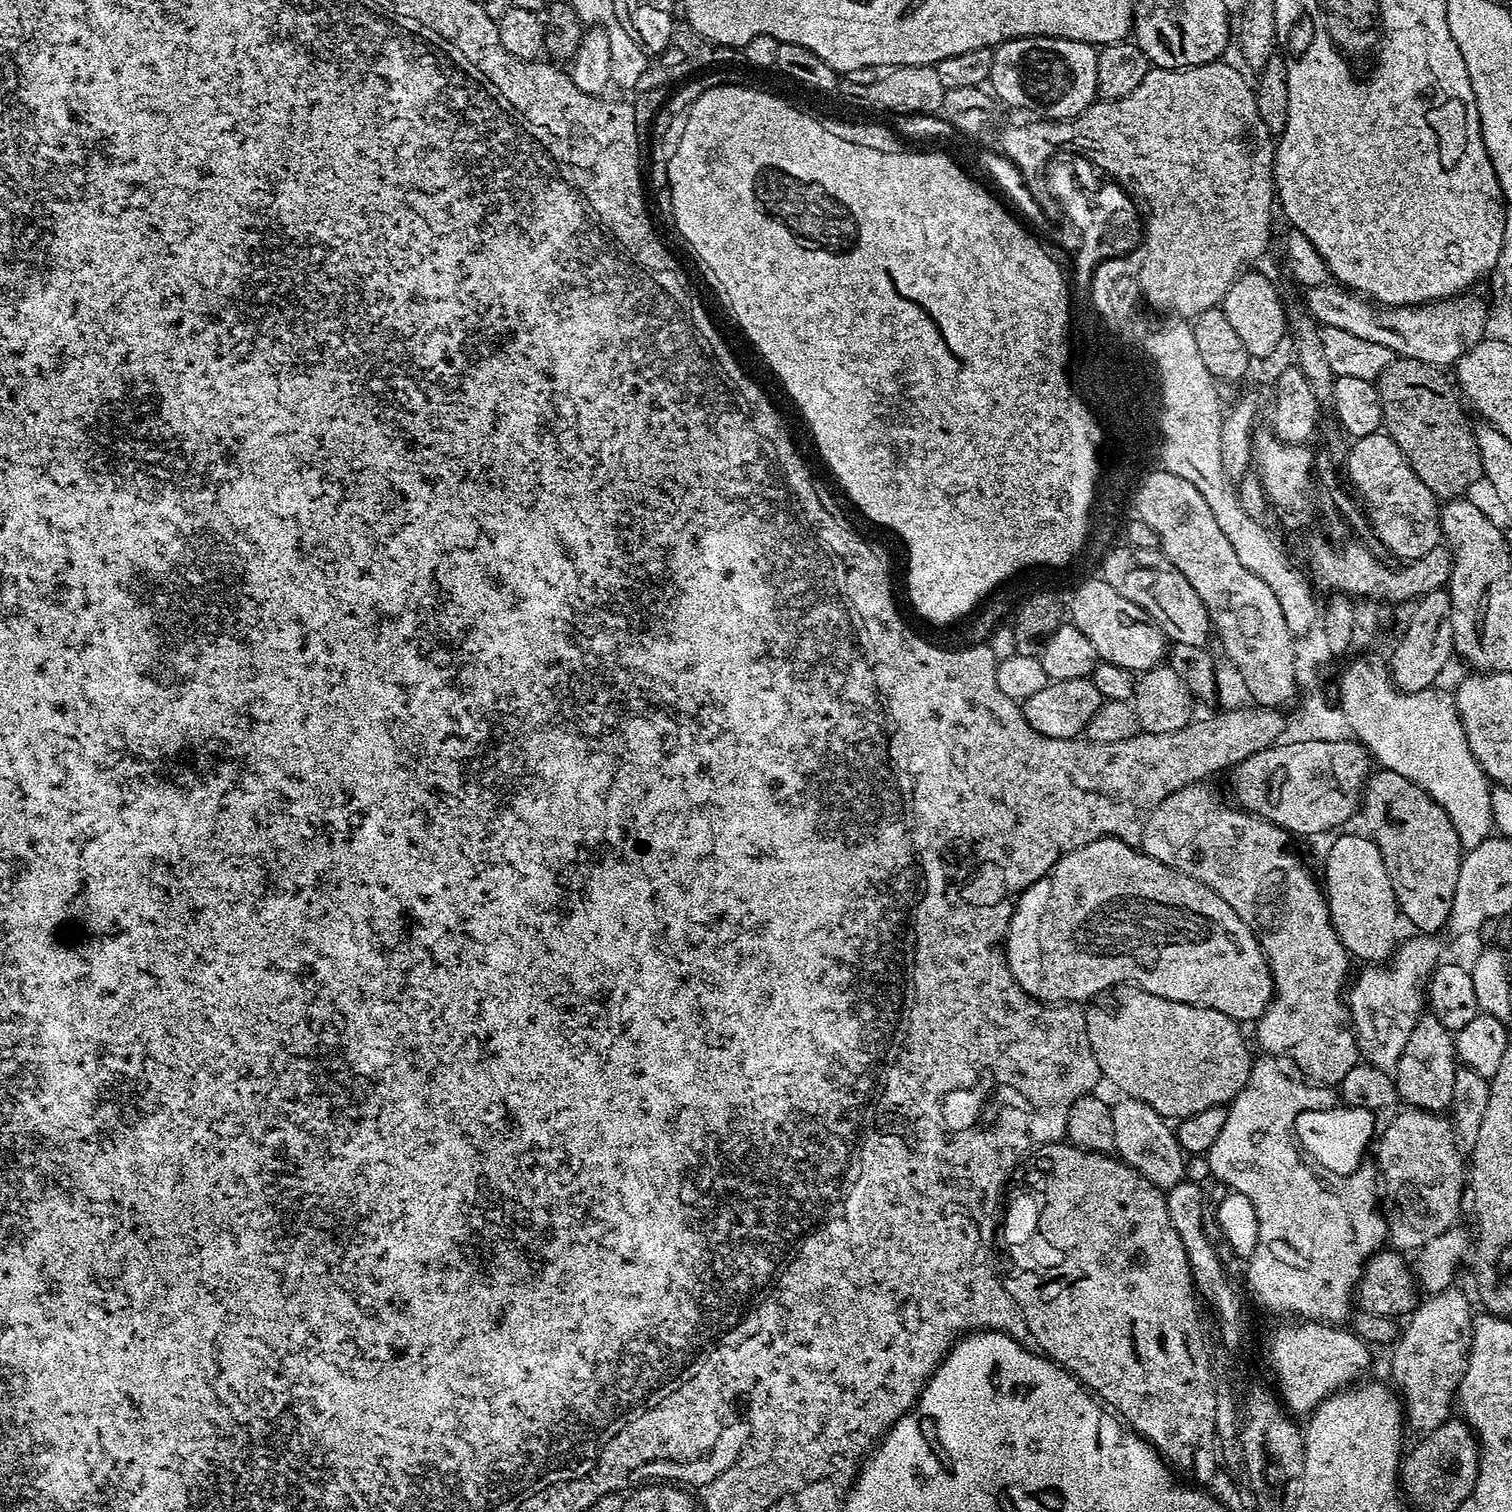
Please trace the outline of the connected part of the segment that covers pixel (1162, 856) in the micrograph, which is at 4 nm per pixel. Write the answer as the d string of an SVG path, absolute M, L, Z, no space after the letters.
M1208 782L1187 784L1182 786L1182 790L1174 790L1169 796L1162 798L1162 802L1158 802L1156 807L1147 813L1146 819L1143 821L1142 838L1140 839L1139 847L1150 858L1154 858L1182 874L1190 874L1190 878L1198 878L1198 882L1210 886L1210 890L1214 890L1214 894L1218 894L1218 898L1222 898L1222 902L1226 902L1226 906L1230 906L1230 910L1234 910L1234 914L1238 914L1238 918L1242 918L1242 922L1246 922L1249 930L1256 935L1256 940L1260 943L1261 950L1268 958L1268 968L1272 971L1272 983L1274 985L1274 999L1272 1003L1269 1004L1268 1008L1260 1016L1260 1019L1255 1021L1254 1024L1256 1040L1268 1051L1265 1053L1272 1058L1283 1058L1285 1061L1287 1061L1286 1059L1293 1060L1305 1072L1303 1075L1317 1085L1339 1086L1342 1078L1346 1078L1346 1074L1350 1074L1350 1070L1354 1070L1354 1066L1361 1063L1362 1053L1359 1044L1356 1042L1354 1025L1350 1019L1347 1003L1342 999L1346 981L1349 979L1348 963L1350 963L1350 957L1334 930L1332 919L1328 916L1328 898L1325 889L1317 877L1316 880L1312 877L1311 870L1288 849L1289 833L1285 832L1283 828L1274 826L1270 821L1262 819L1261 816L1254 816L1250 812L1233 806L1227 799L1224 801L1210 785L1211 783Z

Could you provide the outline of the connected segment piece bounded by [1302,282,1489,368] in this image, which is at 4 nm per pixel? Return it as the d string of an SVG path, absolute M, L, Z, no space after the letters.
M1329 282L1303 289L1302 299L1317 325L1346 330L1349 338L1378 342L1378 346L1386 346L1393 355L1403 359L1447 368L1485 337L1489 309L1486 302L1473 294L1467 292L1430 304L1385 306L1343 284Z

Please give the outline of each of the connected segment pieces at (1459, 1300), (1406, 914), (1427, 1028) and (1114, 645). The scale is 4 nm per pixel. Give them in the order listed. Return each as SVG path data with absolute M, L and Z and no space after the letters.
M1453 1286L1444 1292L1437 1292L1421 1299L1411 1316L1407 1317L1405 1324L1391 1349L1393 1350L1391 1383L1402 1397L1407 1423L1411 1427L1413 1424L1418 1430L1417 1433L1423 1434L1442 1426L1442 1422L1446 1422L1453 1415L1454 1401L1457 1399L1460 1383L1468 1365L1468 1355L1472 1350L1474 1311L1472 1312L1472 1304L1468 1301L1467 1294L1459 1286Z
M1387 770L1369 775L1362 797L1362 816L1370 839L1378 846L1394 886L1400 915L1420 934L1440 934L1448 926L1458 886L1462 849L1454 822L1414 782Z
M1431 1014L1421 1015L1420 1021L1410 1032L1406 1050L1394 1069L1394 1079L1399 1099L1407 1107L1420 1108L1424 1112L1439 1112L1451 1109L1454 1098L1454 1074L1458 1067L1456 1038L1446 1030L1442 1022Z
M1095 578L1078 585L1072 601L1067 601L1066 612L1071 624L1090 638L1090 646L1094 646L1097 657L1103 662L1114 662L1114 666L1139 674L1157 667L1165 659L1166 637L1163 630L1146 610L1122 598L1104 579Z

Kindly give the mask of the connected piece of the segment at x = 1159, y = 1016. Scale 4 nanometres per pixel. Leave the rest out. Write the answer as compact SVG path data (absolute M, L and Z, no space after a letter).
M1131 986L1119 987L1114 994L1116 1004L1114 1009L1108 1006L1098 1006L1099 1004L1089 1005L1085 1009L1084 1017L1086 1018L1087 1038L1090 1039L1090 1046L1094 1052L1095 1061L1098 1062L1101 1075L1114 1084L1126 1098L1136 1099L1146 1102L1154 1110L1167 1120L1181 1120L1186 1117L1192 1117L1194 1114L1201 1113L1208 1108L1223 1107L1234 1099L1244 1089L1248 1081L1249 1074L1252 1072L1254 1063L1253 1056L1250 1056L1248 1044L1242 1034L1241 1023L1230 1018L1229 1015L1223 1014L1222 1011L1210 1010L1209 1007L1199 1007L1196 1004L1174 1002L1173 999L1160 998L1158 995L1150 994L1139 988Z

